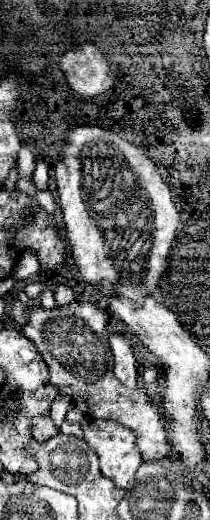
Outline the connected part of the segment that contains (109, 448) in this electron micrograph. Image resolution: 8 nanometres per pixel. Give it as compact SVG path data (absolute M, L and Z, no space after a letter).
M83 420L81 426L85 440L97 448L101 474L111 478L117 488L125 488L141 466L135 434L109 420Z

